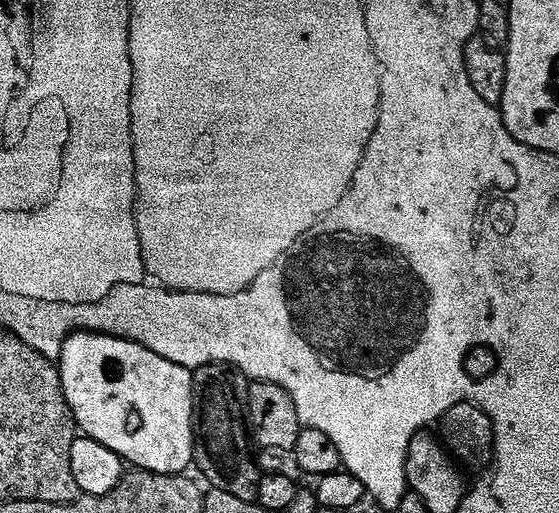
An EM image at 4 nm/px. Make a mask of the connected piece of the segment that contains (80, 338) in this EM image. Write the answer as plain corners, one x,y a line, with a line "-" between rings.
78,333
63,345
59,370
63,393
73,410
73,419
82,436
94,439
143,471
179,475
194,466
193,458
193,371
151,353
149,347
116,339
112,333

